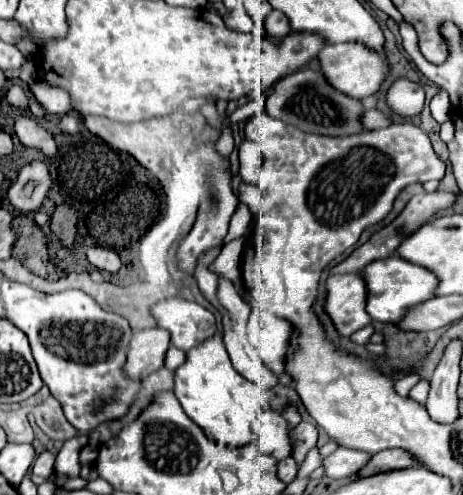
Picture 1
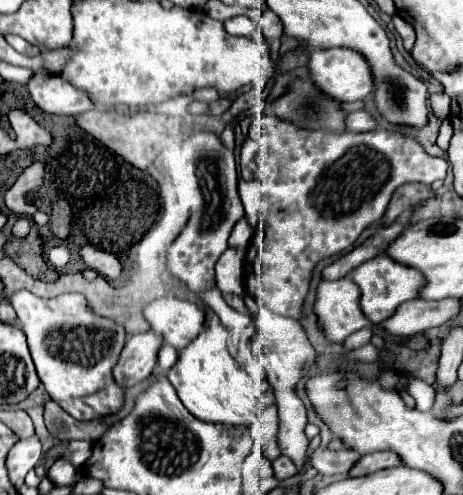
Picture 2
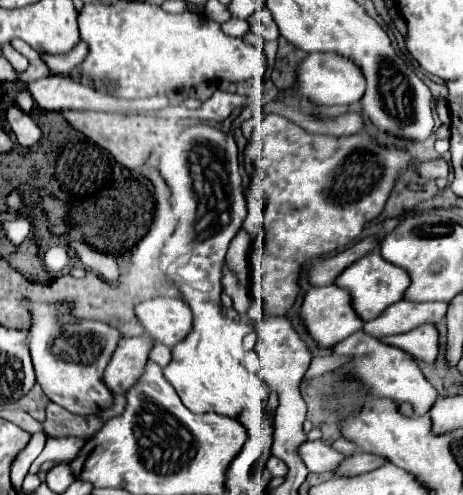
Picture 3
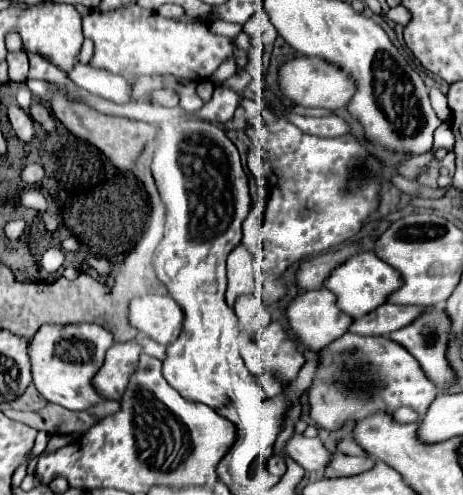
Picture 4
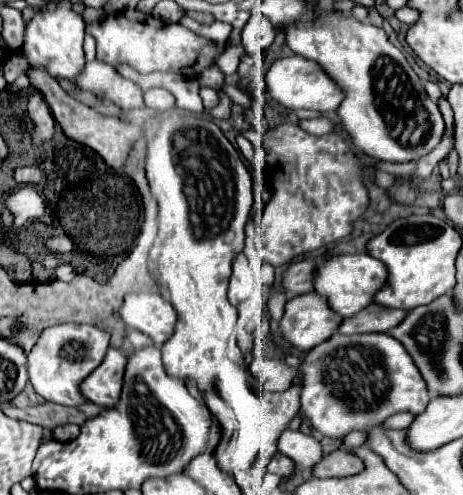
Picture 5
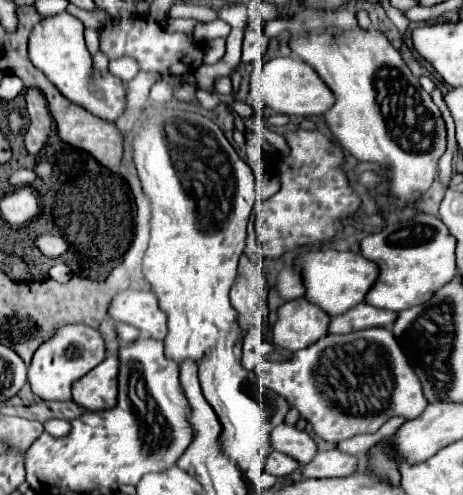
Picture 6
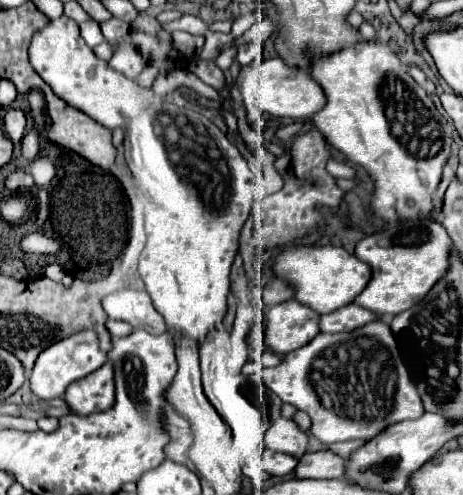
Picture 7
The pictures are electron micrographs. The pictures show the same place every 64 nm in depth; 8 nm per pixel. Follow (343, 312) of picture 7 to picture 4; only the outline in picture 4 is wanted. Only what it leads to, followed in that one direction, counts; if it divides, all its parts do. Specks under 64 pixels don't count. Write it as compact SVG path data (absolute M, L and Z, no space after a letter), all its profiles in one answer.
M382 304L380 308L372 310L368 316L354 320L354 324L348 328L348 332L362 334L362 336L386 336L386 334L410 324L420 312L422 312L422 308L416 308L416 306Z

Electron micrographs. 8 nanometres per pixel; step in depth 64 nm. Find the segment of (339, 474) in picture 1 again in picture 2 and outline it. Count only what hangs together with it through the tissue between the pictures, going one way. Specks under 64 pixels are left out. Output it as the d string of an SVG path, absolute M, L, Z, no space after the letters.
M316 448L310 456L310 466L316 468L320 474L324 476L332 476L332 474L346 474L354 462L360 458L360 454L356 454L354 450L328 450L328 448Z

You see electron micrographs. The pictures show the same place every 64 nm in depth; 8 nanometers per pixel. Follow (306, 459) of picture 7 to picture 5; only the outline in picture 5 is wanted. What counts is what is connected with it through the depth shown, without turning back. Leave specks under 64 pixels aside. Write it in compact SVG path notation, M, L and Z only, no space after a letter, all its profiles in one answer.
M334 450L330 454L324 454L322 460L312 468L312 474L316 478L334 478L334 476L354 476L362 472L364 464L362 460L348 452L348 450Z

